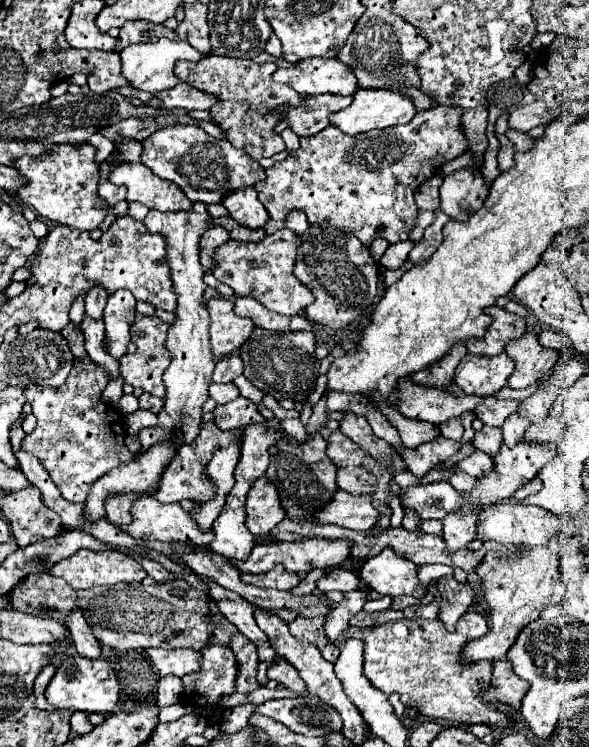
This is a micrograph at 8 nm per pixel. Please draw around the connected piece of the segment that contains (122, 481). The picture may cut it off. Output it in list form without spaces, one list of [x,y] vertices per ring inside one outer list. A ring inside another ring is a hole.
[[[150,448],[144,452],[144,456],[140,456],[140,460],[134,458],[130,464],[96,480],[84,502],[88,518],[98,520],[104,516],[104,500],[112,492],[146,492],[156,488],[164,468],[172,458],[172,448]]]

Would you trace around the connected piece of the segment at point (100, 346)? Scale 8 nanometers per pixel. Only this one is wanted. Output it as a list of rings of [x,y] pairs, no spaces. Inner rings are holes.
[[[86,316],[84,322],[80,324],[80,328],[82,328],[82,334],[86,338],[86,350],[88,350],[90,360],[94,364],[102,366],[112,380],[120,378],[120,362],[104,350],[104,322],[92,320]]]

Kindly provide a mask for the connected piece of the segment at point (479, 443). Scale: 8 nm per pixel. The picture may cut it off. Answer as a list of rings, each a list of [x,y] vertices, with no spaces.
[[[484,426],[480,432],[476,432],[474,446],[480,448],[484,454],[496,456],[496,452],[502,446],[502,430],[494,428],[494,426]]]

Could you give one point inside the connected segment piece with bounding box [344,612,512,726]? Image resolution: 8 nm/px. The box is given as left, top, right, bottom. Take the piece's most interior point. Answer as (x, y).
(422, 661)

